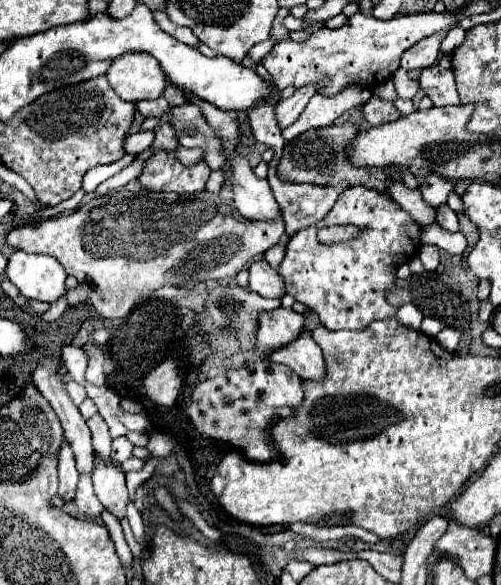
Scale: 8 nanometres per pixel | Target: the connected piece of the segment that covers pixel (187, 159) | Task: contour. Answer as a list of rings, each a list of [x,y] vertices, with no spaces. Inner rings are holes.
[[[177,149],[177,159],[185,165],[185,167],[191,167],[191,165],[195,165],[195,163],[199,163],[199,161],[203,161],[203,157],[205,157],[205,151],[203,149]]]

